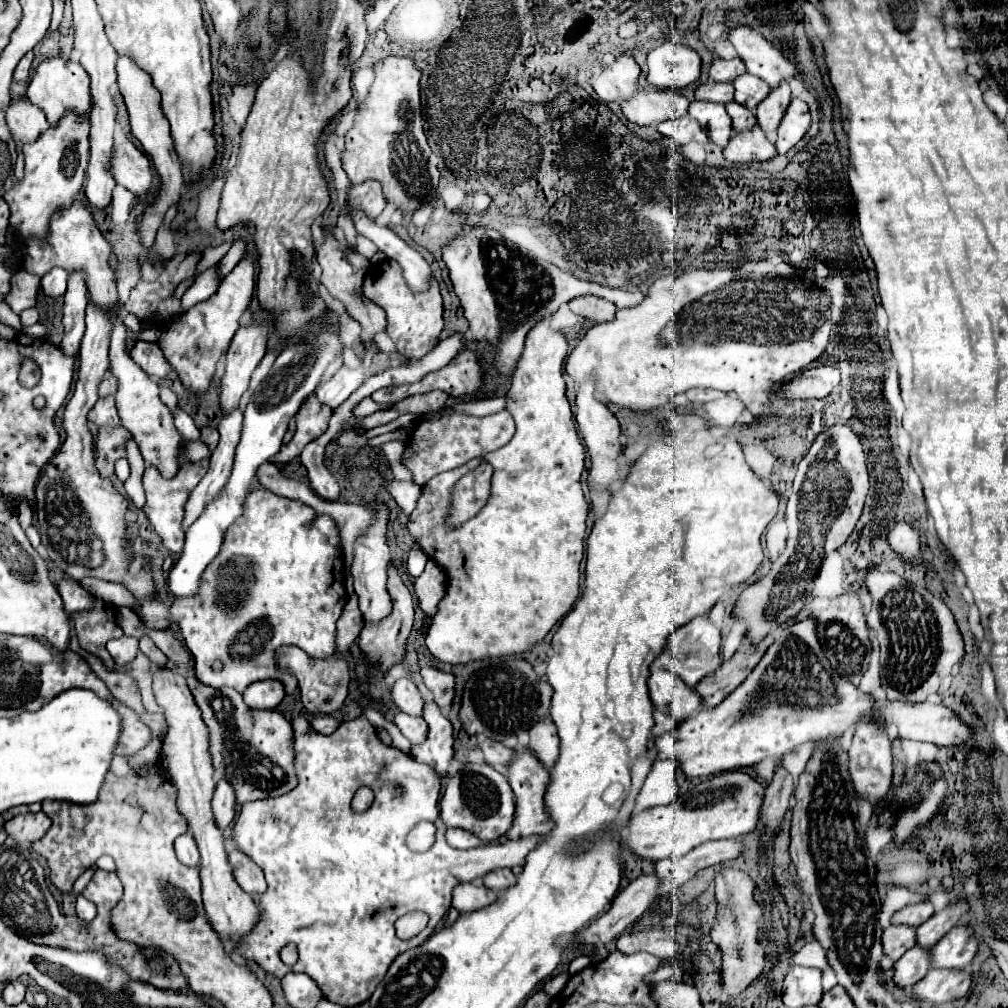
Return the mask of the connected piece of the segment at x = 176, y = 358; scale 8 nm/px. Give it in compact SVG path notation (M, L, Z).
M245 255L235 265L235 269L227 277L223 277L215 295L211 295L207 301L193 305L189 311L185 311L185 317L181 317L179 325L169 325L169 329L165 329L163 335L159 337L157 343L165 359L179 373L183 385L187 385L193 393L201 393L209 387L215 375L215 365L223 355L225 347L229 345L229 341L233 339L235 331L239 329L239 319L245 313L247 305L251 303L253 291L255 291L255 259L253 255Z

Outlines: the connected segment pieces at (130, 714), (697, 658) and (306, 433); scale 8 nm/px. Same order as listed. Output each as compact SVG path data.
M125 707L123 709L123 737L119 739L119 749L115 753L123 757L135 755L143 747L147 747L151 739L153 739L151 729L139 719L139 715L133 709Z
M699 615L693 621L689 621L687 625L675 629L669 635L669 643L667 647L671 649L673 661L671 661L671 671L685 681L687 685L697 685L707 673L715 671L721 665L721 657L719 657L719 645L721 645L721 629L711 621L709 615Z
M311 395L303 403L303 407L299 409L299 413L295 417L297 429L295 429L293 439L287 445L283 445L283 449L271 461L273 463L277 463L277 461L279 463L293 461L303 451L303 447L307 443L311 443L313 439L317 439L319 435L325 433L331 415L333 415L333 409L327 407L327 405L323 405L315 395Z

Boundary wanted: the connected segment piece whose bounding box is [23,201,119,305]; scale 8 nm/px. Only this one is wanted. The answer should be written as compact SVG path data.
M73 201L73 205L57 209L51 215L47 235L43 239L27 237L25 245L27 245L25 259L23 259L25 271L43 277L51 267L63 267L65 271L83 269L91 301L97 301L97 305L105 305L105 303L115 305L119 301L117 285L115 285L115 273L109 267L109 259L111 259L113 249L105 241L101 231L97 229L97 225L93 221L93 215L91 215L91 211L85 203Z

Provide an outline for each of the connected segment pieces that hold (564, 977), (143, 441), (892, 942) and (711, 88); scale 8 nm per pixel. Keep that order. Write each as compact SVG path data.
M565 971L565 973L559 973L559 975L555 975L555 977L551 977L547 983L545 983L545 987L543 987L543 991L545 993L549 993L551 997L555 997L565 985L567 985L567 981L569 981L569 973Z
M119 319L115 321L115 333L111 333L109 359L111 359L111 373L119 379L119 389L115 399L121 423L133 433L133 439L139 445L145 463L155 465L163 473L163 477L173 477L181 461L183 439L173 425L169 409L159 399L159 385L147 373L137 369L137 365L131 361L127 351L127 329Z
M891 925L883 931L883 949L885 953L897 961L905 951L917 945L917 933L911 925Z
M705 81L695 89L695 99L699 101L713 101L713 103L727 103L733 99L733 85L731 83L715 83Z

